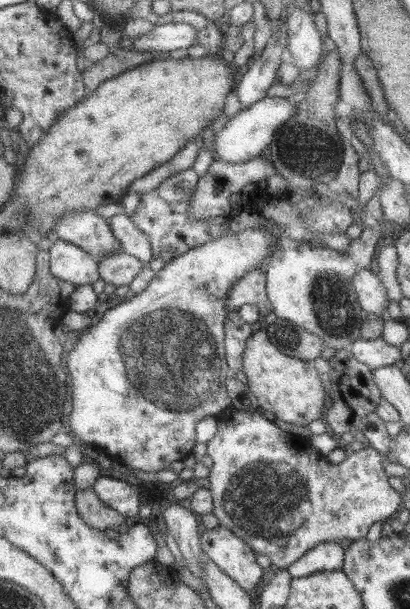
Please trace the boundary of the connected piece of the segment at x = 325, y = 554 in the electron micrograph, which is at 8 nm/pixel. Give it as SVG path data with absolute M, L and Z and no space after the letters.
M325 542L309 549L297 562L287 567L291 578L304 577L315 572L342 568L344 550L337 543Z

